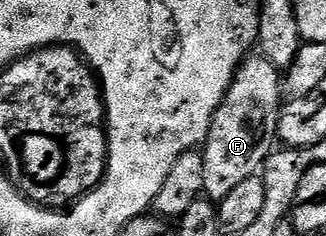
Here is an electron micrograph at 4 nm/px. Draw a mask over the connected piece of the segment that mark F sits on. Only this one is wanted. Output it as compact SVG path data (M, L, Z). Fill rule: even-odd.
M250 54L237 68L232 85L227 89L203 146L203 195L220 201L230 196L246 177L258 174L267 157L273 154L277 138L277 118L283 110L283 75L267 57Z

